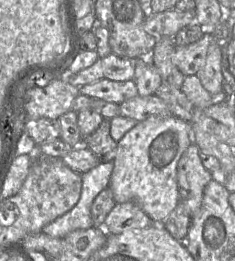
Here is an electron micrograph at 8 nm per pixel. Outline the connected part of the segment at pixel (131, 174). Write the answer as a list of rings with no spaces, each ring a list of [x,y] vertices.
[[[173,115],[169,117],[150,116],[146,120],[138,122],[117,142],[117,154],[113,160],[114,169],[109,182],[115,202],[134,203],[155,224],[162,224],[180,202],[177,166],[181,156],[192,143],[193,137],[190,123]]]

